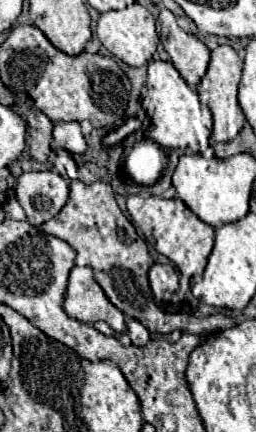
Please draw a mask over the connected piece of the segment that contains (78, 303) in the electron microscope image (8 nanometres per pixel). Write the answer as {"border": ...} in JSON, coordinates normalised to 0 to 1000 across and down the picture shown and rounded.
{"border":[[[301,613],[285,618],[270,637],[246,715],[270,734],[301,743],[324,748],[410,743],[457,771],[496,766],[488,729],[449,706],[434,706],[434,697],[410,688],[402,669],[363,641],[363,623],[348,618],[301,618]]]}

